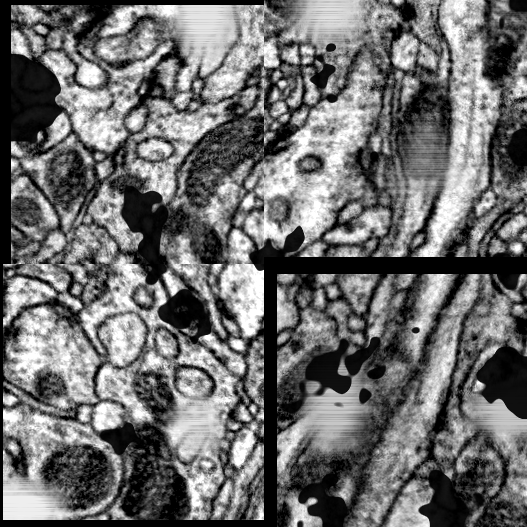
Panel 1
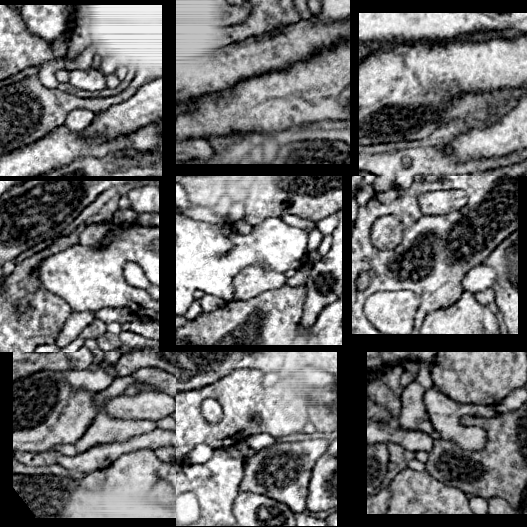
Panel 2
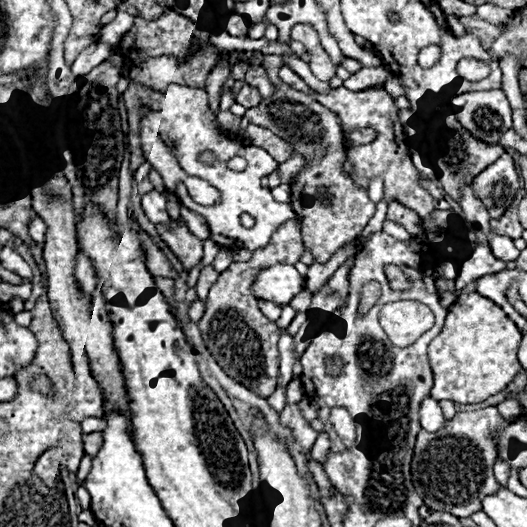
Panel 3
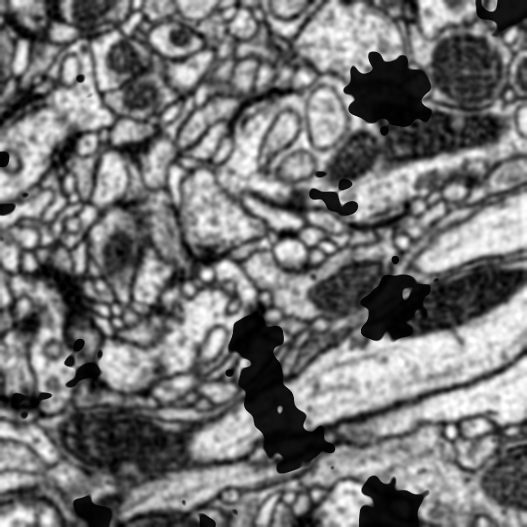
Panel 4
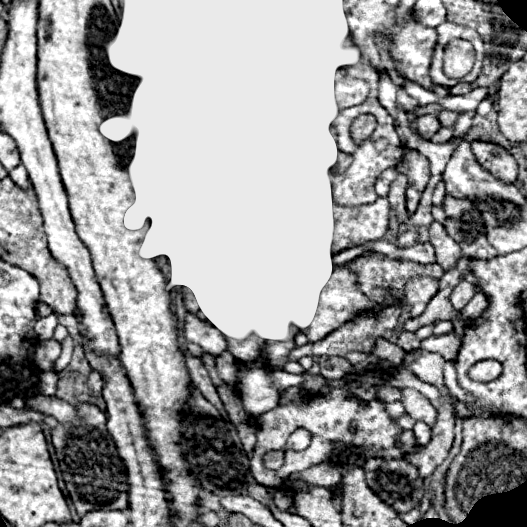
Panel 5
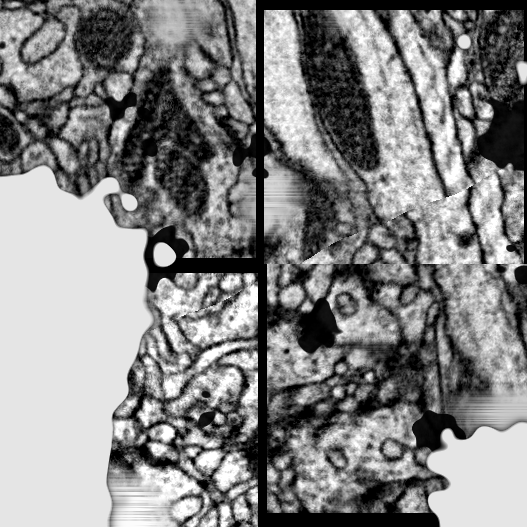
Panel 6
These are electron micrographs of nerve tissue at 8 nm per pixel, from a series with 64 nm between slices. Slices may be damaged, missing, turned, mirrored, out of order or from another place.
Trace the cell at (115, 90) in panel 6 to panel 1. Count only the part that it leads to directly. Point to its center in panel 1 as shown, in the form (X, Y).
(108, 415)

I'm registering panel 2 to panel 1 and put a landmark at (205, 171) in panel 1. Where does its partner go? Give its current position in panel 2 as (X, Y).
(202, 359)

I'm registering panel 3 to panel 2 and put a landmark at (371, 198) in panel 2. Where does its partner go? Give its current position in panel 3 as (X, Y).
(298, 373)

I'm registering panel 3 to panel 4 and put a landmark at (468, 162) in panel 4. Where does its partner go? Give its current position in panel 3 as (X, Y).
(356, 463)

